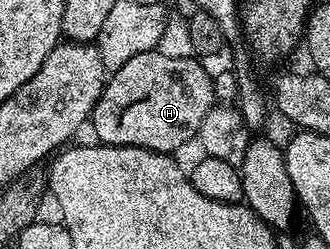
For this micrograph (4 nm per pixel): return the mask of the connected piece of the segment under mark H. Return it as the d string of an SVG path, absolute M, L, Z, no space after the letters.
M158 50L129 57L129 61L104 82L101 97L91 110L89 127L95 130L99 138L96 140L109 147L144 147L150 151L172 153L185 141L196 138L205 113L217 103L212 72L207 72L198 62L202 63L195 57L165 57Z

